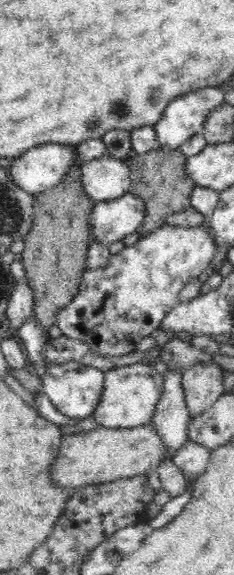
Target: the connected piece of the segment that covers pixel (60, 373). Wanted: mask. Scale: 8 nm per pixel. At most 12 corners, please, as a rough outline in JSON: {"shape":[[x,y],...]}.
{"shape":[[78,361],[48,365],[43,392],[58,412],[90,416],[104,371]]}

